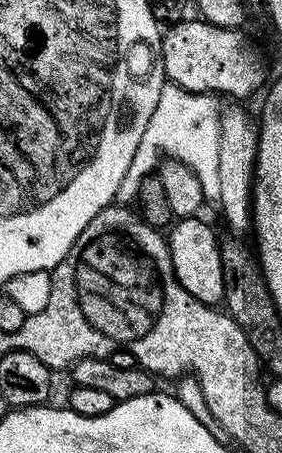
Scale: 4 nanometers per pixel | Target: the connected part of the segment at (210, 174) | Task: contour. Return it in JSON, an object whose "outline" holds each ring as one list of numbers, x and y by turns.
{"outline":[[163,84,160,103,156,103,156,111,152,111,152,119,148,119,140,147,136,147,136,155,132,155,132,163,114,196,117,204,126,207,137,198,140,183,158,169,161,157,188,166,200,181,204,197,217,198,220,191,220,108,217,100,217,96,209,93,189,93,178,85]]}

